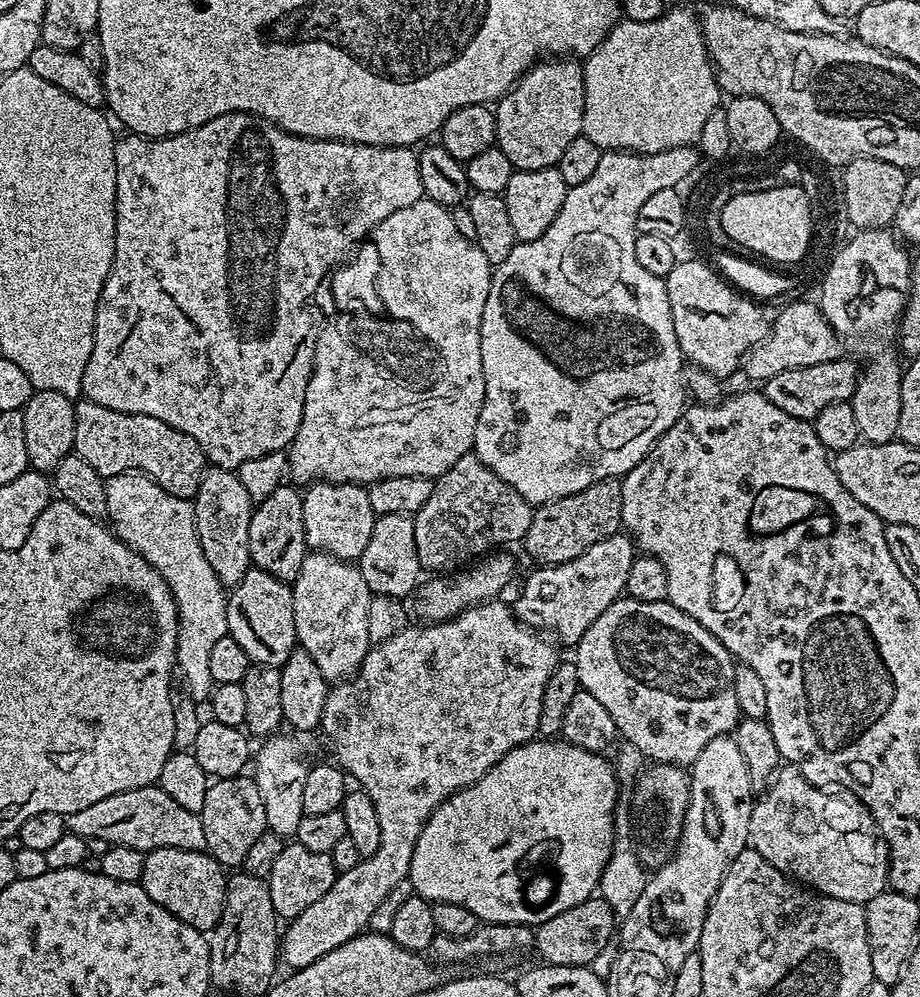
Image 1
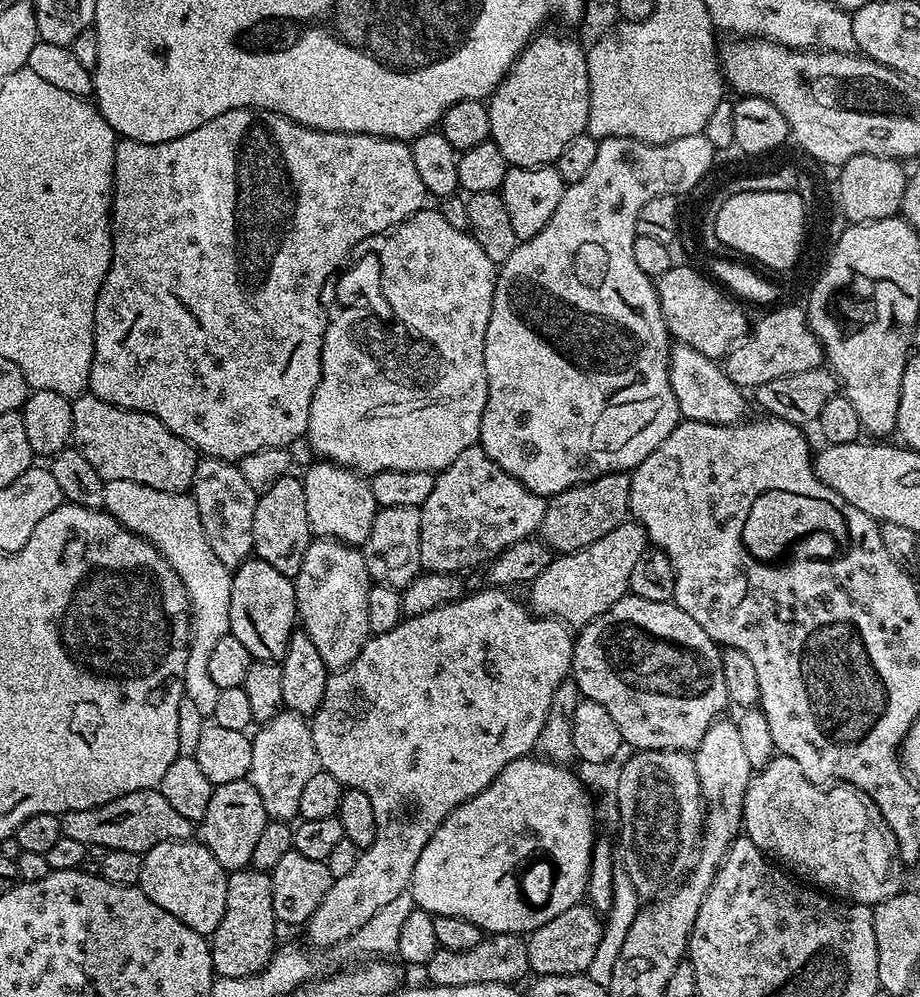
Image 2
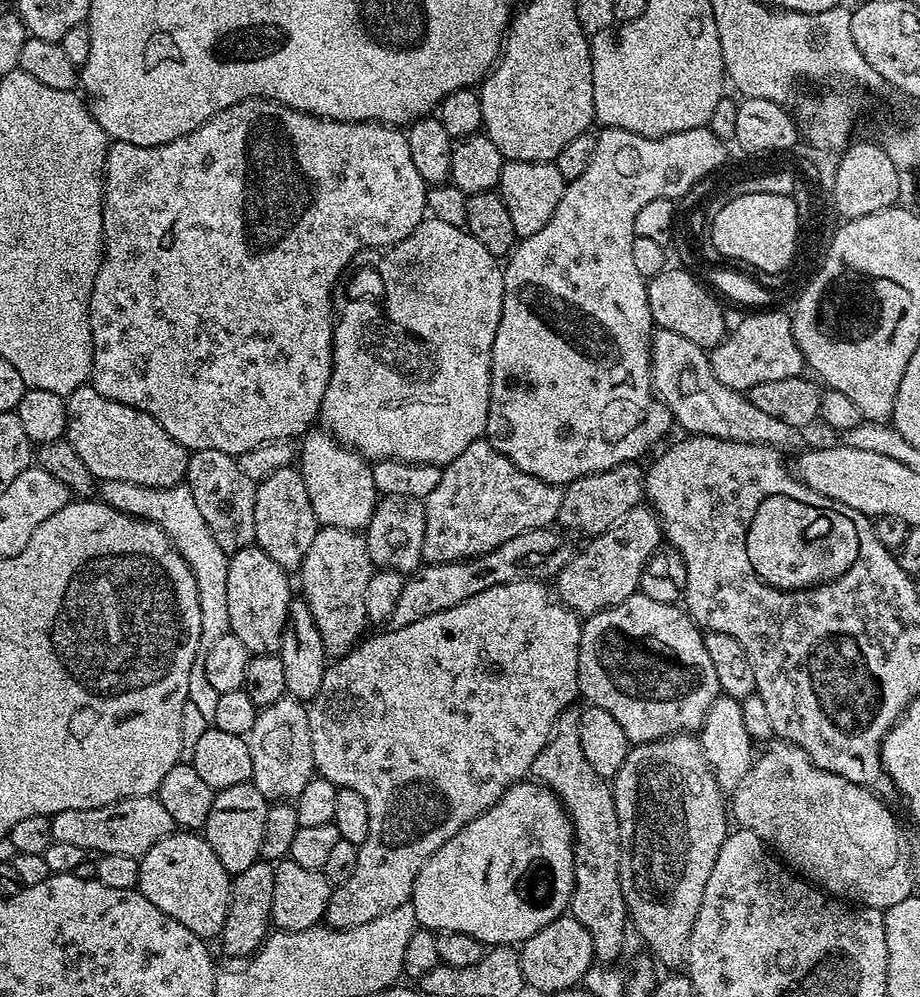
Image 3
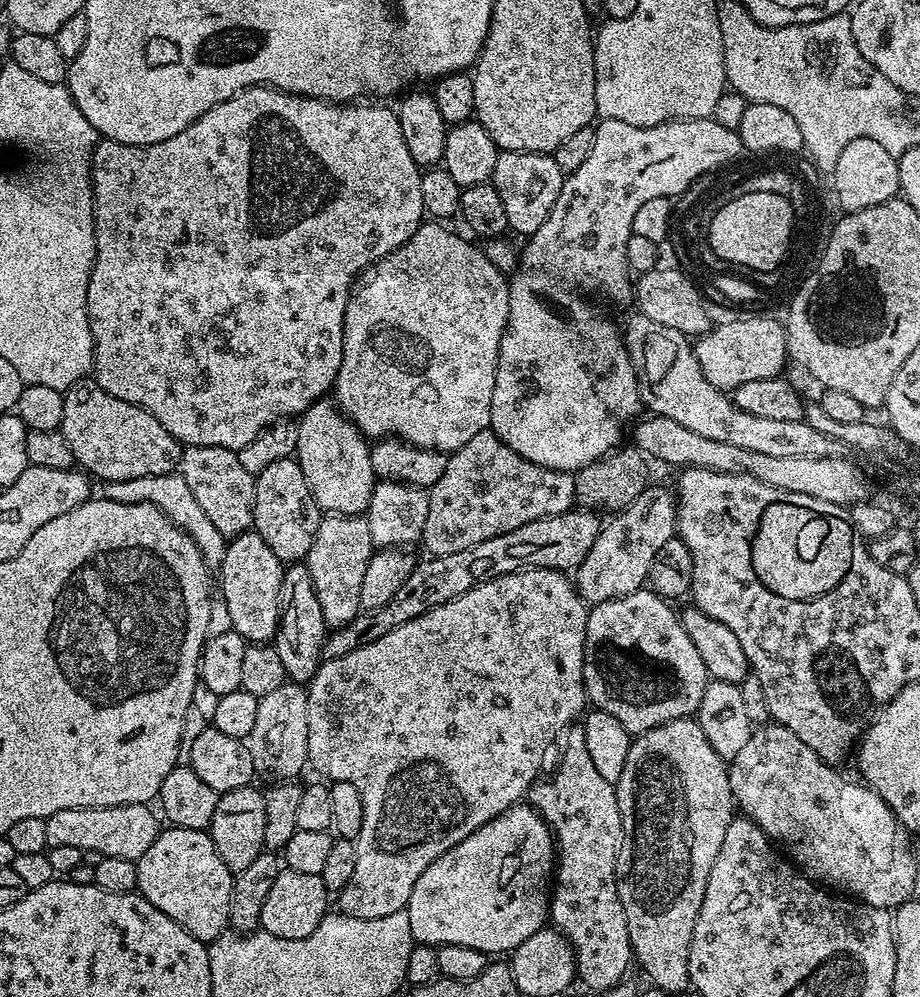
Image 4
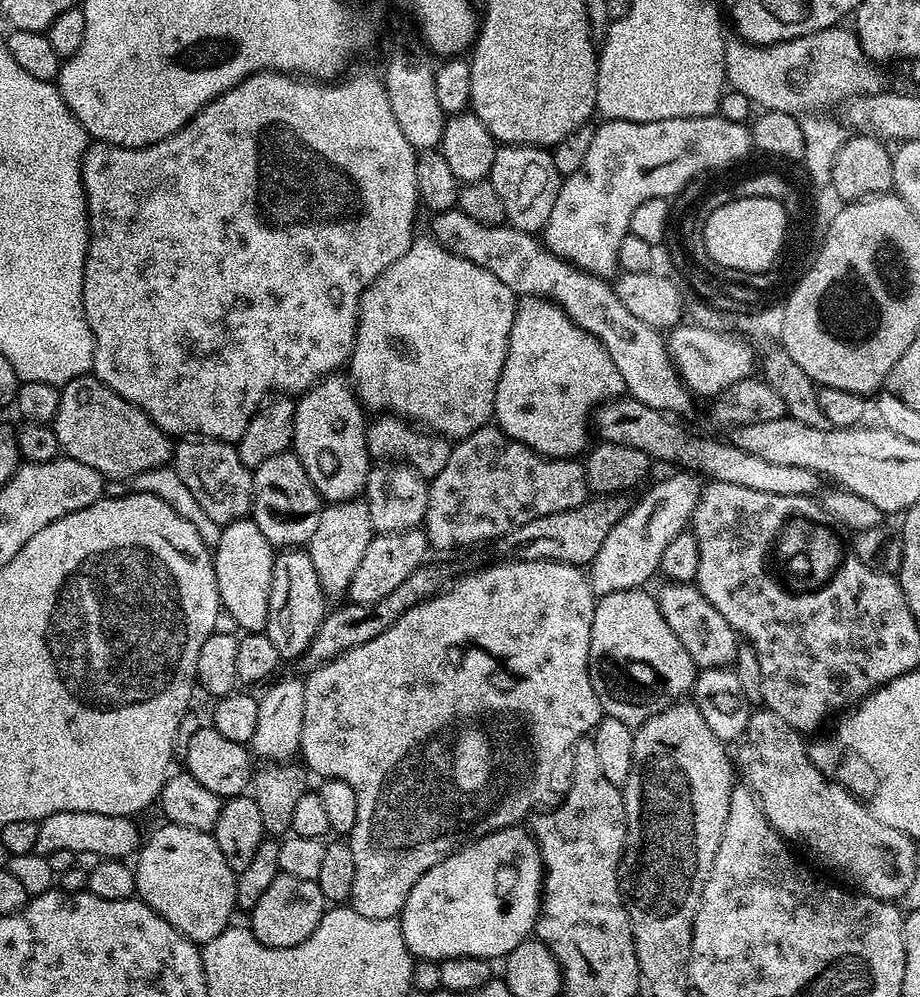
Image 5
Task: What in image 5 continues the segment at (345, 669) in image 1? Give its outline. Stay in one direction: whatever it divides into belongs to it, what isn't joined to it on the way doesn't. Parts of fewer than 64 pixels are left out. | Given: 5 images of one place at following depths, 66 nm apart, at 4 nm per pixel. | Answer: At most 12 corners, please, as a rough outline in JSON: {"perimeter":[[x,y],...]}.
{"perimeter":[[363,499],[325,507],[306,546],[325,597],[347,593],[373,535]]}

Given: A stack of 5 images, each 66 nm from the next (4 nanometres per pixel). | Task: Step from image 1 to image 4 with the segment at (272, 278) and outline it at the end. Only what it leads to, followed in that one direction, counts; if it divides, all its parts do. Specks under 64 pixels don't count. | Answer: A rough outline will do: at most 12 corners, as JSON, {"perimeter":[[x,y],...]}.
{"perimeter":[[399,115],[92,151],[94,379],[239,450],[418,230]]}

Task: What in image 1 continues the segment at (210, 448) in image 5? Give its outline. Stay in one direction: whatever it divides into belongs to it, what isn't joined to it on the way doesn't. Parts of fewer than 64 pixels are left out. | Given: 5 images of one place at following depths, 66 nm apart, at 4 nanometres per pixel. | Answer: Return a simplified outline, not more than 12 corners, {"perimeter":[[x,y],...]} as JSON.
{"perimeter":[[209,467],[196,533],[231,590],[252,567],[254,501],[235,471]]}

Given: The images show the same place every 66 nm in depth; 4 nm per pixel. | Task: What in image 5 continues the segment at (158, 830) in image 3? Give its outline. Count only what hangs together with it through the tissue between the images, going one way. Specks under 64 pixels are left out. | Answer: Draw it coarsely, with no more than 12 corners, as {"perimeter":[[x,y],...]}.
{"perimeter":[[62,810],[39,821],[39,856],[128,858],[131,816]]}

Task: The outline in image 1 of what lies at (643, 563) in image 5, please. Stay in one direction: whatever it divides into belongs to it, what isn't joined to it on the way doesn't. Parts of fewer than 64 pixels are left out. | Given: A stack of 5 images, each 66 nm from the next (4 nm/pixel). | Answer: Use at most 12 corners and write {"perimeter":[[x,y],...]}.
{"perimeter":[[617,534],[529,574],[514,611],[575,646],[633,559]]}

